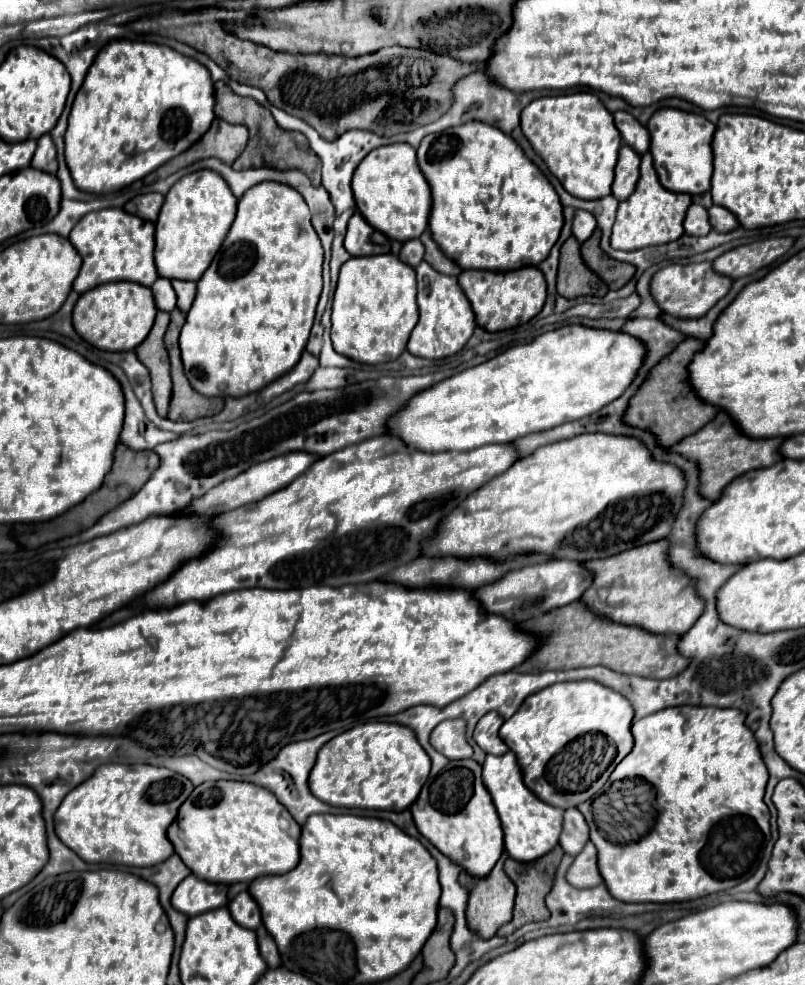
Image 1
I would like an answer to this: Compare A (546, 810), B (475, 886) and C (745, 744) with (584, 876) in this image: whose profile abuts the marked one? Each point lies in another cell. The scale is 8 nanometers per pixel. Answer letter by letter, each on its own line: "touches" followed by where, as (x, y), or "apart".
A: apart
B: apart
C: touches (597, 860)

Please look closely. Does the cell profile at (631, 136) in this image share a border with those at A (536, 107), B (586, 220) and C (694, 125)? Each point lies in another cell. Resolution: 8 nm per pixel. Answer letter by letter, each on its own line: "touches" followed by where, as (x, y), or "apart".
A: touches (617, 128)
B: apart
C: touches (649, 137)

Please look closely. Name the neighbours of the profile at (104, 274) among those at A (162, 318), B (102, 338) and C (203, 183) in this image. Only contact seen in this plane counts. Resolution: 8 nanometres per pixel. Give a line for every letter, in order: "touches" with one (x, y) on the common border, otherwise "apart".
A: apart
B: touches (117, 281)
C: touches (153, 251)

